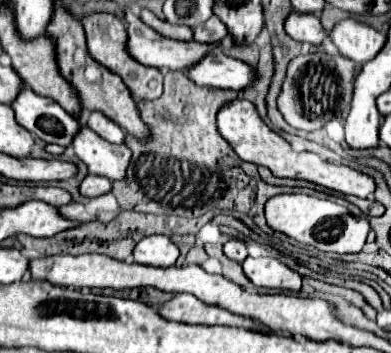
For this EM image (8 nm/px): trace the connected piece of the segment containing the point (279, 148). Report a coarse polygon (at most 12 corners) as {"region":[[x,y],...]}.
{"region":[[251,101],[217,113],[235,153],[277,177],[373,197],[373,177],[297,153],[271,131]]}

